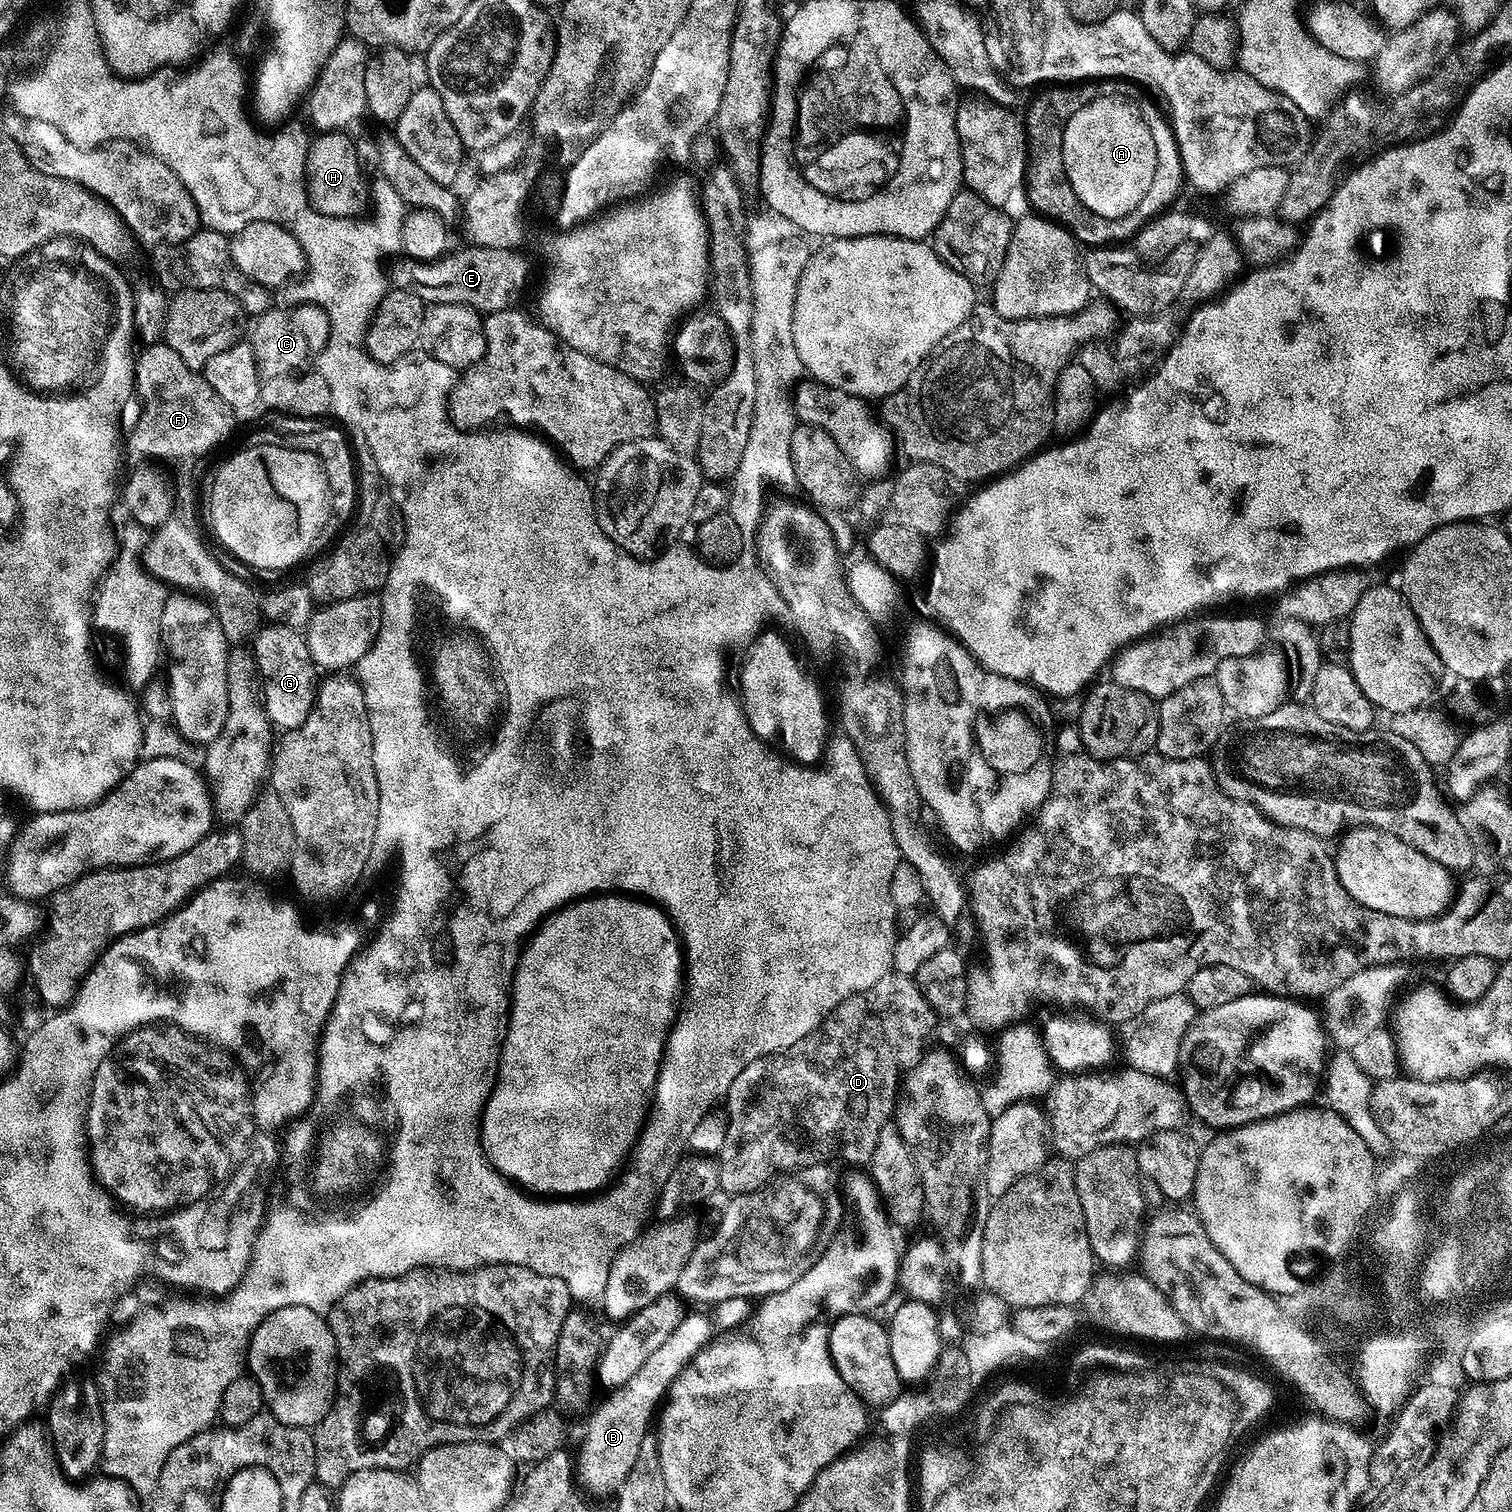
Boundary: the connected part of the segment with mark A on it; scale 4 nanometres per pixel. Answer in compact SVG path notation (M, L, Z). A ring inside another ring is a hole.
M1107 96L1090 102L1090 106L1082 106L1070 122L1066 122L1066 130L1062 138L1062 158L1064 169L1068 175L1074 194L1094 214L1102 214L1104 220L1122 218L1142 202L1146 189L1154 178L1156 155L1154 154L1154 137L1150 135L1150 126L1142 122L1139 107L1133 101L1122 96Z

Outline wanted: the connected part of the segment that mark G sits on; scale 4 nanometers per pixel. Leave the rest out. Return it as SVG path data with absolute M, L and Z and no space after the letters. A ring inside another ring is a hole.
M269 623L257 631L254 637L255 644L254 655L260 671L264 709L268 721L276 730L302 726L316 701L318 687L318 669L308 649L305 633L288 628L285 624Z

